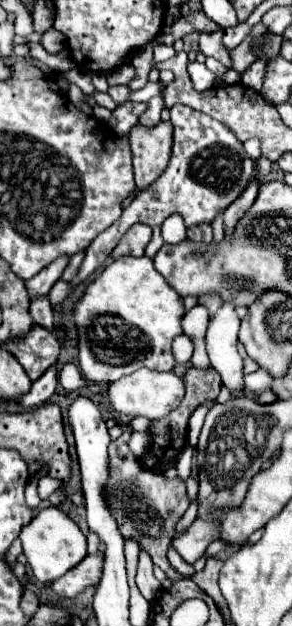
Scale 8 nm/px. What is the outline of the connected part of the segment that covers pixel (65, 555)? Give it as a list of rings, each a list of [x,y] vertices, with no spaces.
[[[46,507],[42,509],[30,525],[26,525],[20,533],[20,541],[24,547],[24,553],[28,557],[28,563],[32,567],[32,573],[38,581],[54,581],[68,573],[72,567],[76,567],[86,557],[86,537],[80,531],[80,527],[58,507]]]

